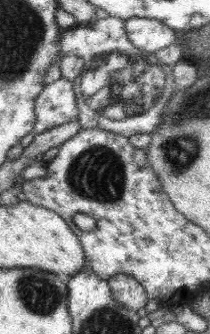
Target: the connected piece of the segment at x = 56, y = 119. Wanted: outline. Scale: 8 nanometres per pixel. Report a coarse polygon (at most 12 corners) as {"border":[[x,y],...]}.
{"border":[[74,83],[44,84],[33,132],[77,120]]}

